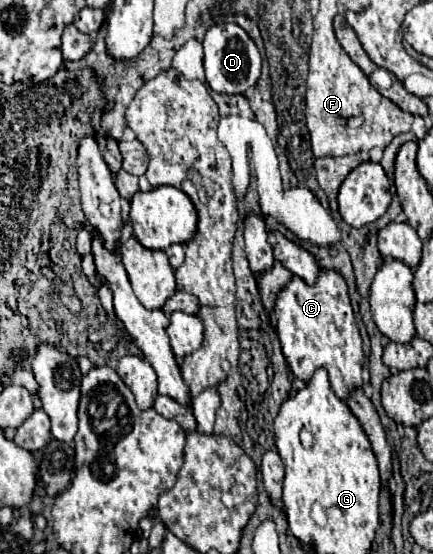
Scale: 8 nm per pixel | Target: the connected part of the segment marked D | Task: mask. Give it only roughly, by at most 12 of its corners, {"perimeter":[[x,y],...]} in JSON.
{"perimeter":[[235,22],[205,38],[207,84],[245,94],[261,74],[261,54]]}

